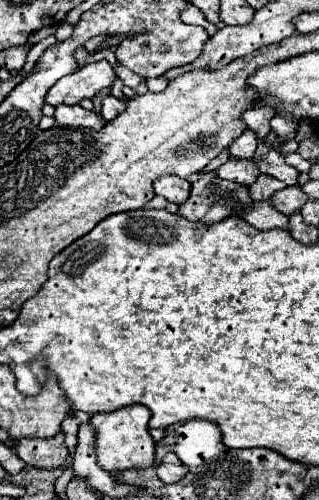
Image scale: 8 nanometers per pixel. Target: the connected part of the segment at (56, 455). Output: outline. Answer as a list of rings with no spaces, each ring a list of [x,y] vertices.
[[[56,435],[54,439],[22,439],[18,441],[16,449],[18,457],[36,467],[36,469],[60,469],[66,467],[68,459],[68,449],[64,445],[64,435]]]

